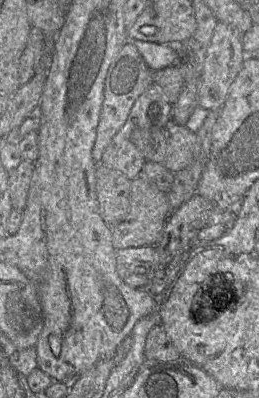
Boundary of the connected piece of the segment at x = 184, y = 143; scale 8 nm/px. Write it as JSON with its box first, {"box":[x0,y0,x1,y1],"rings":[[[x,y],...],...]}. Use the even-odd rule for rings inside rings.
{"box":[131,119,198,173],"rings":[[[172,119],[162,128],[134,129],[131,140],[146,161],[160,163],[176,173],[192,163],[198,139],[196,133]]]}

